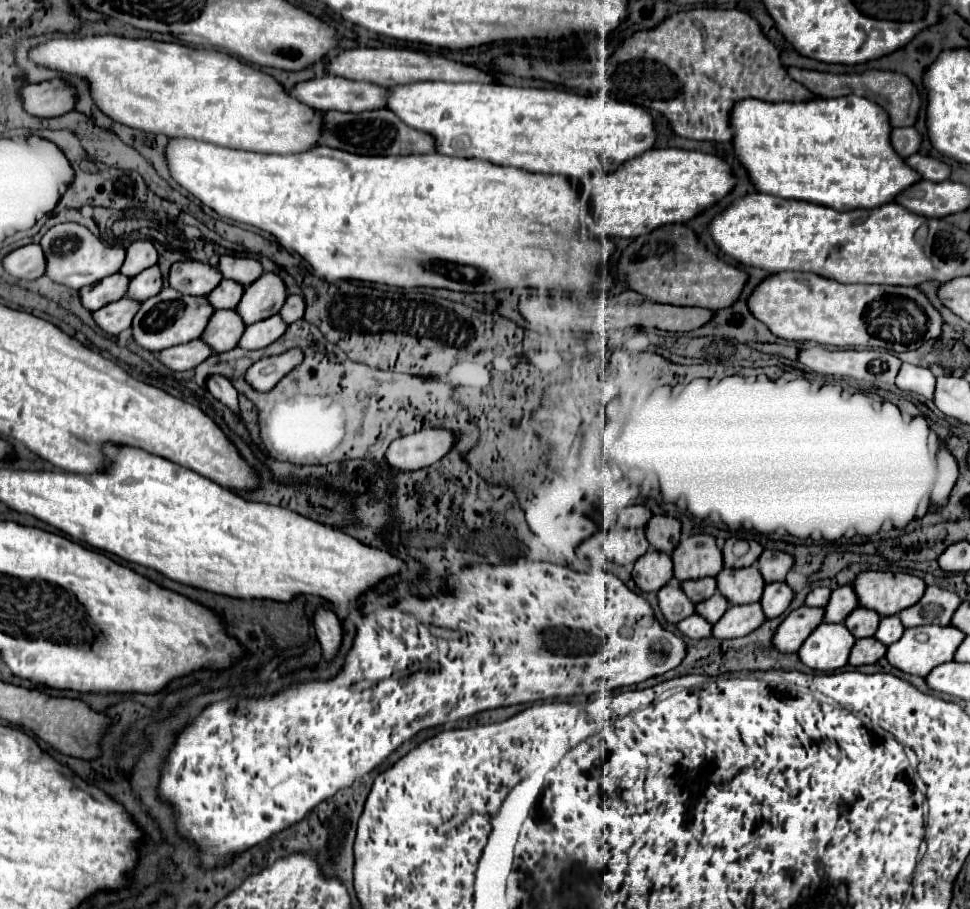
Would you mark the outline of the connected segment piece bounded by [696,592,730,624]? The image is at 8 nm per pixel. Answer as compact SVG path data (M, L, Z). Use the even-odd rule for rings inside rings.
M716 592L712 598L696 604L696 612L702 614L710 624L716 624L722 618L722 614L728 610L728 606L730 604L726 602L726 598L720 592Z

